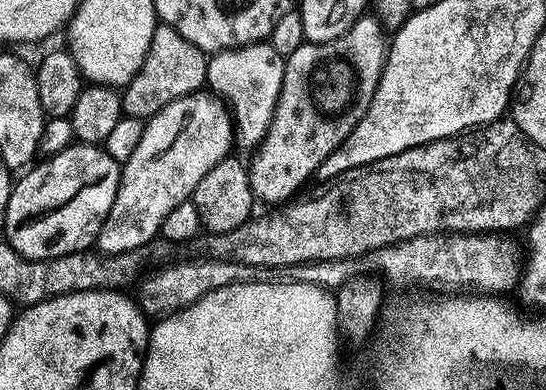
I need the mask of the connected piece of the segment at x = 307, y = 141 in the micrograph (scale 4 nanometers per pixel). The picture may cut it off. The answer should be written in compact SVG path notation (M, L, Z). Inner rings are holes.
M361 16L357 18L353 26L342 35L336 42L310 42L305 41L303 46L299 46L294 53L287 55L284 64L284 75L282 76L282 88L280 89L280 95L276 101L276 107L272 113L272 122L268 125L268 131L265 136L259 142L254 153L251 155L252 162L247 163L248 167L248 179L250 180L250 188L253 195L257 199L260 198L264 202L276 202L272 204L284 204L289 201L288 198L304 181L309 177L310 179L315 175L317 168L322 164L322 160L326 160L326 156L330 156L330 152L340 149L347 140L348 135L352 133L352 130L358 124L358 120L362 120L362 116L366 112L366 108L370 104L370 100L374 96L376 91L376 85L380 79L380 71L384 69L384 60L386 57L386 38L382 33L382 27L375 17Z

